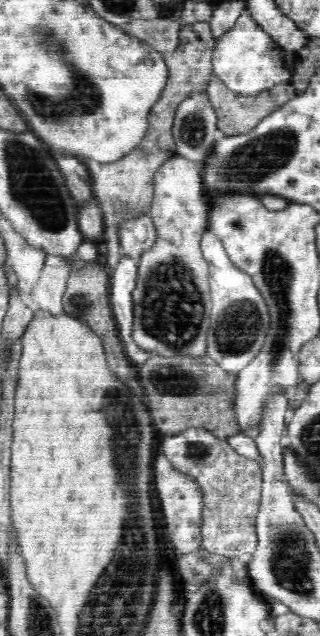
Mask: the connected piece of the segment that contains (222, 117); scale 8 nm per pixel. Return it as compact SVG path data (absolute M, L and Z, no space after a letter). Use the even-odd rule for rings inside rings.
M217 77L210 79L206 92L210 104L214 107L216 114L218 115L217 127L220 134L229 136L231 134L251 131L261 119L267 117L272 111L279 109L279 107L285 105L287 101L296 96L296 91L292 89L290 82L274 85L271 89L261 91L261 93L241 96L240 94L231 91L227 85L225 85L225 82Z

